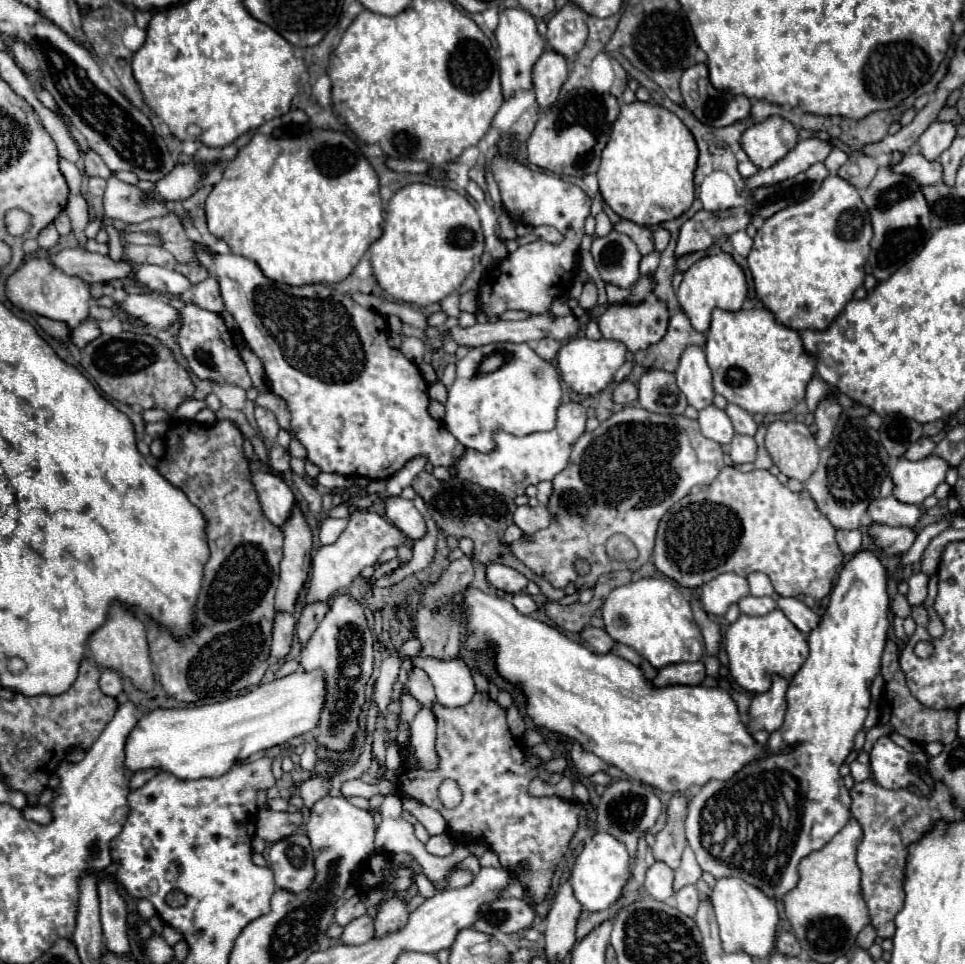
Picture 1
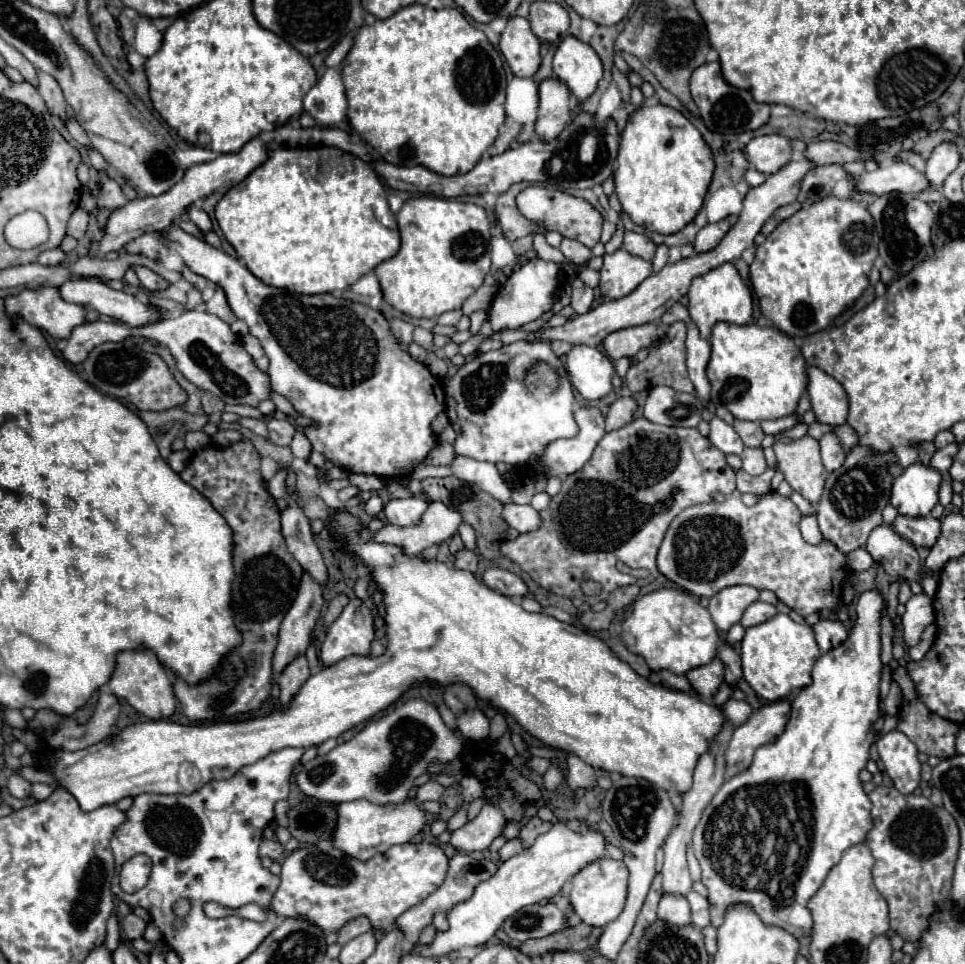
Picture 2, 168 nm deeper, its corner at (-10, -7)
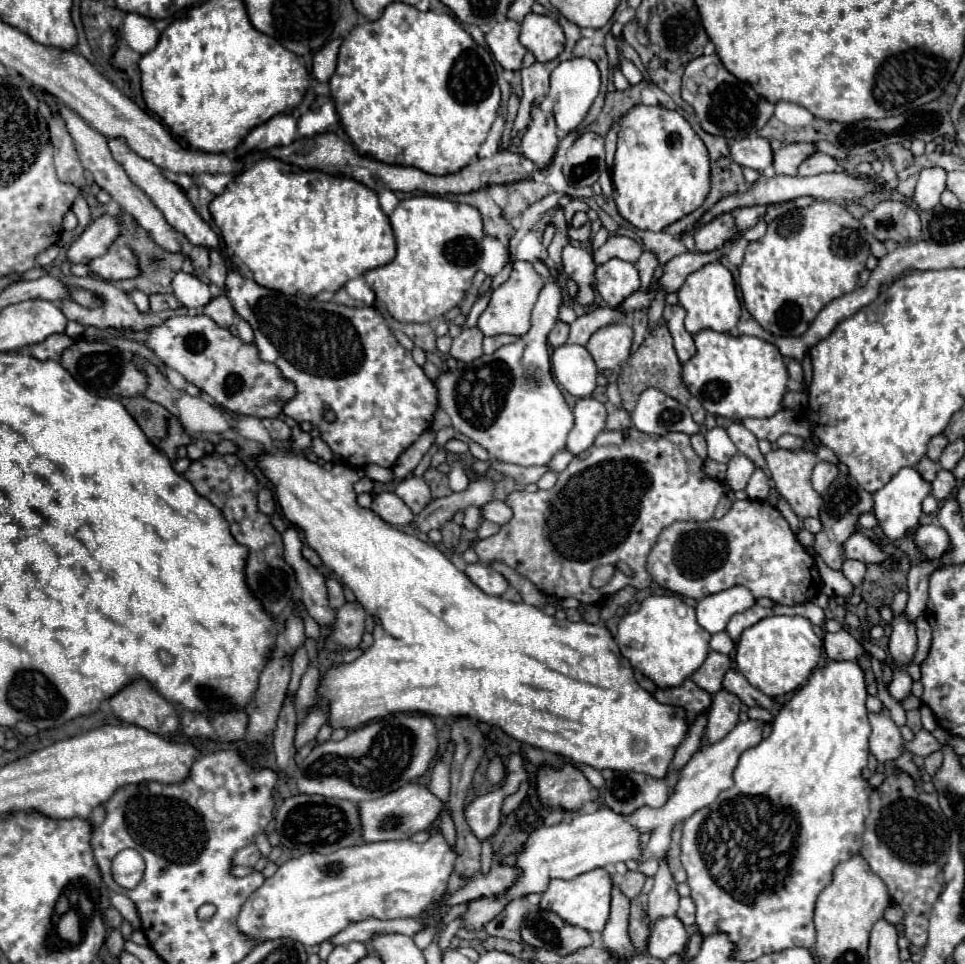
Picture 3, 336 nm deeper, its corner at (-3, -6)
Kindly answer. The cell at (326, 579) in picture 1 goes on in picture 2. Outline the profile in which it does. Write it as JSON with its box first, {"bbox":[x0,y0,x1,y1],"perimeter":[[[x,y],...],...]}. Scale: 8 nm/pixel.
{"bbox":[372,502,462,556],"perimeter":[[[430,502],[420,524],[408,528],[386,524],[372,534],[372,540],[378,544],[398,546],[406,556],[416,556],[422,550],[452,538],[460,522],[462,518],[456,514],[456,510],[450,510],[440,502]]]}

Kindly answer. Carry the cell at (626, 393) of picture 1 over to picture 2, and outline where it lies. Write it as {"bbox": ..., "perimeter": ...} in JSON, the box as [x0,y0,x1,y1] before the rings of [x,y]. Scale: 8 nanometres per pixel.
{"bbox":[606,398,638,432],"perimeter":[[[618,398],[606,414],[606,430],[610,432],[610,430],[618,430],[618,428],[626,426],[634,418],[636,408],[638,408],[638,404],[634,398]]]}

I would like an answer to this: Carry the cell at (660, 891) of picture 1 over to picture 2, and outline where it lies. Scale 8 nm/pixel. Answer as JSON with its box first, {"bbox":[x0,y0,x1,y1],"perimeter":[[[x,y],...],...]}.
{"bbox":[658,894,690,924],"perimeter":[[[662,894],[658,904],[658,918],[668,924],[688,924],[690,922],[690,906],[686,896],[682,894]]]}

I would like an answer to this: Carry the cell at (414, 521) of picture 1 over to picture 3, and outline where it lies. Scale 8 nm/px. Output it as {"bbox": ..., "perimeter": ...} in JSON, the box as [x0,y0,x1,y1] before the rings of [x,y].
{"bbox":[371,493,413,525],"perimeter":[[[381,493],[373,499],[371,509],[383,517],[391,525],[407,525],[413,521],[413,511],[395,495],[395,493]]]}

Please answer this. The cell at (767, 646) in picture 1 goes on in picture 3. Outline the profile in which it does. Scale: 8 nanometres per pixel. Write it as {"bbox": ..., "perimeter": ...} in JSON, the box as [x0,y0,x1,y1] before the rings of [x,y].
{"bbox":[735,615,823,697],"perimeter":[[[773,615],[745,629],[735,651],[739,671],[755,689],[769,697],[783,697],[807,683],[809,675],[823,657],[823,641],[815,635],[809,619]]]}

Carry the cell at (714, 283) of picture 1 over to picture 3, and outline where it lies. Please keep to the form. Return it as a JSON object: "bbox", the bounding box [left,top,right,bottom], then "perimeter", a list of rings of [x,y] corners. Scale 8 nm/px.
{"bbox":[679,261,741,335],"perimeter":[[[713,261],[703,265],[699,271],[691,273],[683,287],[679,289],[679,303],[685,307],[685,329],[695,335],[705,329],[713,329],[719,333],[735,331],[735,325],[741,315],[741,303],[737,299],[737,289],[731,273],[721,265],[721,261]]]}

